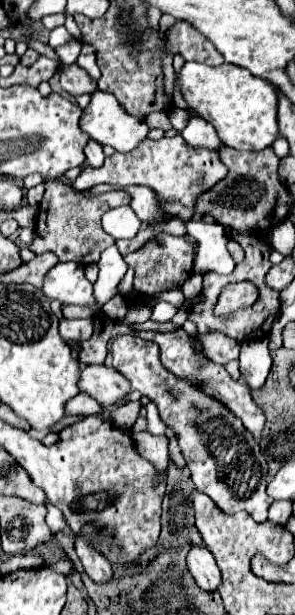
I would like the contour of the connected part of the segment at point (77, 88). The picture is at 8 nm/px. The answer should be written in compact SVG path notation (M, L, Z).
M77 63L61 67L59 77L61 77L61 87L73 97L83 95L83 93L93 93L97 89L97 81Z

